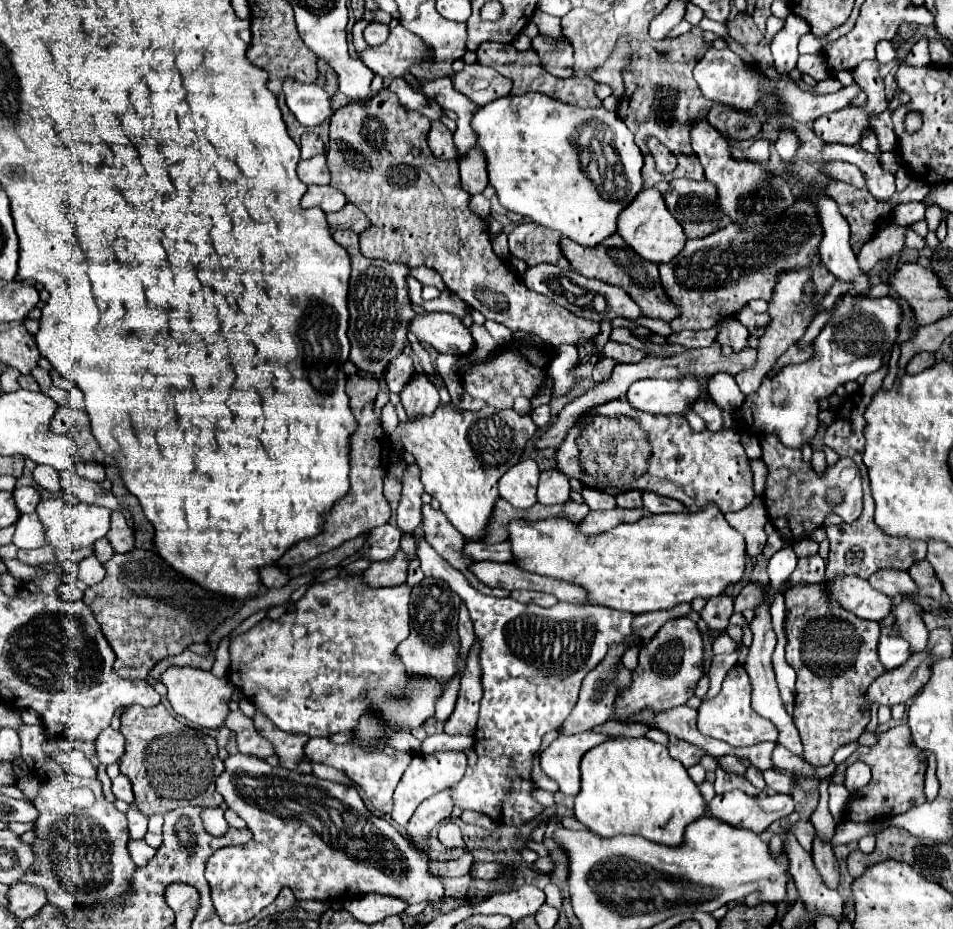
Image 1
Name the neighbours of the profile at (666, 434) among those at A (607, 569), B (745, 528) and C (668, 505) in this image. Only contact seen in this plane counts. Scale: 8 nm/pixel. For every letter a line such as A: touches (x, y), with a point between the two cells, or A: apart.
A: touches (704, 507)
B: touches (741, 509)
C: touches (666, 496)

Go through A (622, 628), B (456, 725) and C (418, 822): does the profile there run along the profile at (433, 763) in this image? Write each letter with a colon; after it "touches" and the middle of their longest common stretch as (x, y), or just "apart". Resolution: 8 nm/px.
A: touches (460, 779)
B: apart
C: touches (422, 801)

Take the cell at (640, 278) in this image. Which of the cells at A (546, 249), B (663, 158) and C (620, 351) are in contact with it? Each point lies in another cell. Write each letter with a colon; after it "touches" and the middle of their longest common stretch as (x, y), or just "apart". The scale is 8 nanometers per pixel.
A: touches (561, 251)
B: apart
C: apart

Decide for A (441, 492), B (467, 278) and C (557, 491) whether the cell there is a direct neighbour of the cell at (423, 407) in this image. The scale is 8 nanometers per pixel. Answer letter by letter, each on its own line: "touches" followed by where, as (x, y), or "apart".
A: touches (425, 414)
B: apart
C: apart

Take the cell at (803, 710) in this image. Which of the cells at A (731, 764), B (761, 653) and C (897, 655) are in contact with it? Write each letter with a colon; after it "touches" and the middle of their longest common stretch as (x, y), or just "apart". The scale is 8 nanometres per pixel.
A: apart
B: touches (798, 734)
C: touches (878, 658)

